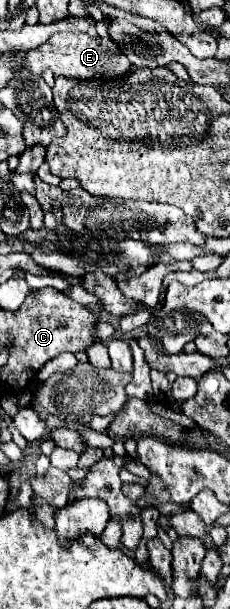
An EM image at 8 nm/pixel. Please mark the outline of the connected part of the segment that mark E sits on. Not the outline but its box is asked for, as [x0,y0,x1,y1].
[25,32,131,80]

